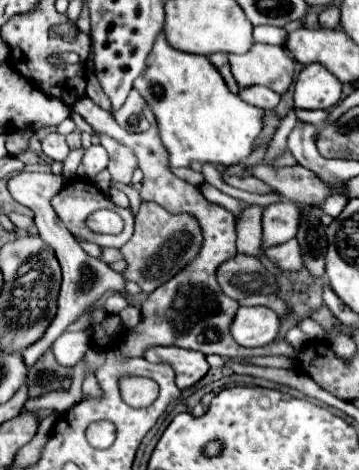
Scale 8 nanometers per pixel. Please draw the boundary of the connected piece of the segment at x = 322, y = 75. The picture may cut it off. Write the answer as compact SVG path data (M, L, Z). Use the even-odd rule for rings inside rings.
M314 63L300 71L294 89L298 109L330 109L342 97L342 83L322 65Z

